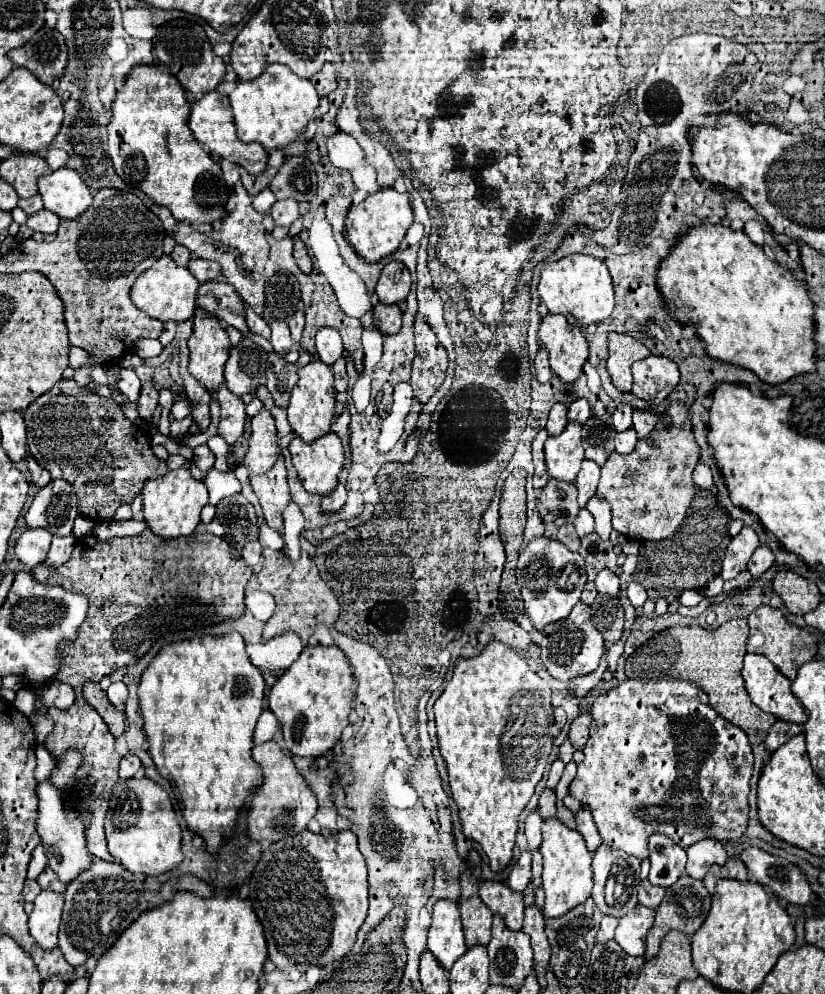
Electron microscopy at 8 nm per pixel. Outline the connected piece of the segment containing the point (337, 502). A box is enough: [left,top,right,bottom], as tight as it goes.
[322,483,346,511]

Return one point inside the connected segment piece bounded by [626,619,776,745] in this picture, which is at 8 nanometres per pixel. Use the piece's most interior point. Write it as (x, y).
(713, 659)

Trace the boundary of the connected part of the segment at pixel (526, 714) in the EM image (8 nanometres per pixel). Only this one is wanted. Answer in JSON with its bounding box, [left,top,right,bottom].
[434,641,552,871]

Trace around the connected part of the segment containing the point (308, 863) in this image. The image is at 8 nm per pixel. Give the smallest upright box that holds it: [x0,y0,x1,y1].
[250,829,368,971]

